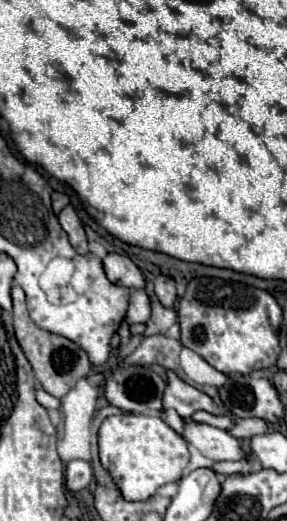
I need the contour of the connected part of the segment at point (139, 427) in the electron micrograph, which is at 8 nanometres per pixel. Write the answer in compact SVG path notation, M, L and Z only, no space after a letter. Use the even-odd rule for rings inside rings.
M114 415L104 419L98 431L98 447L102 467L110 473L116 489L126 501L146 501L158 491L158 487L178 481L190 459L186 441L156 415Z

